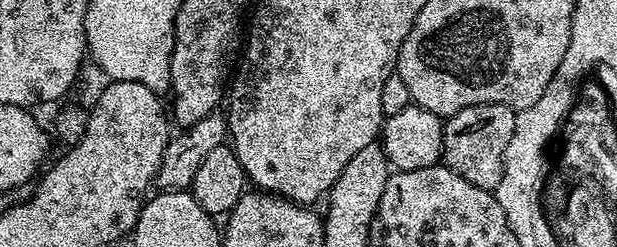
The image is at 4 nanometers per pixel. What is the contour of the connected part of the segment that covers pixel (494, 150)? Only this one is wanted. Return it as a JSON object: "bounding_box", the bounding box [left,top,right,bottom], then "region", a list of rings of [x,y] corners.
{"bounding_box":[442,104,516,190],"region":[[[478,104],[446,117],[443,125],[442,163],[461,174],[465,182],[494,190],[503,177],[503,165],[507,163],[509,138],[513,138],[516,115],[516,109],[509,106]]]}

